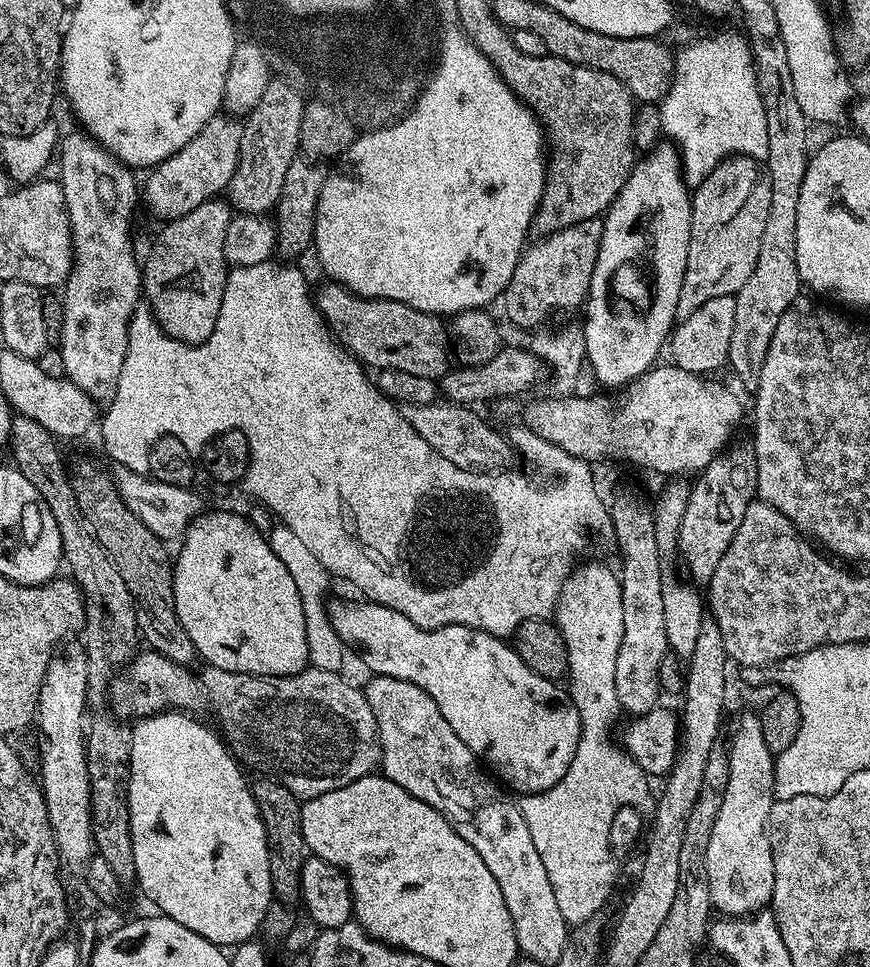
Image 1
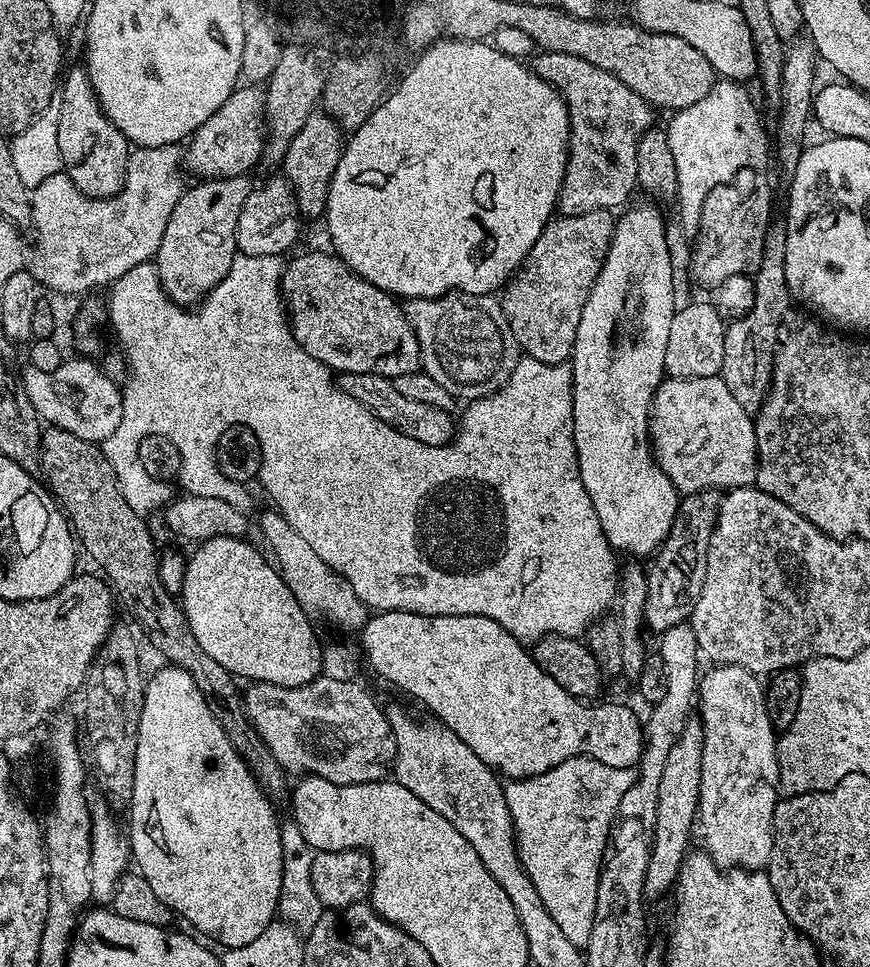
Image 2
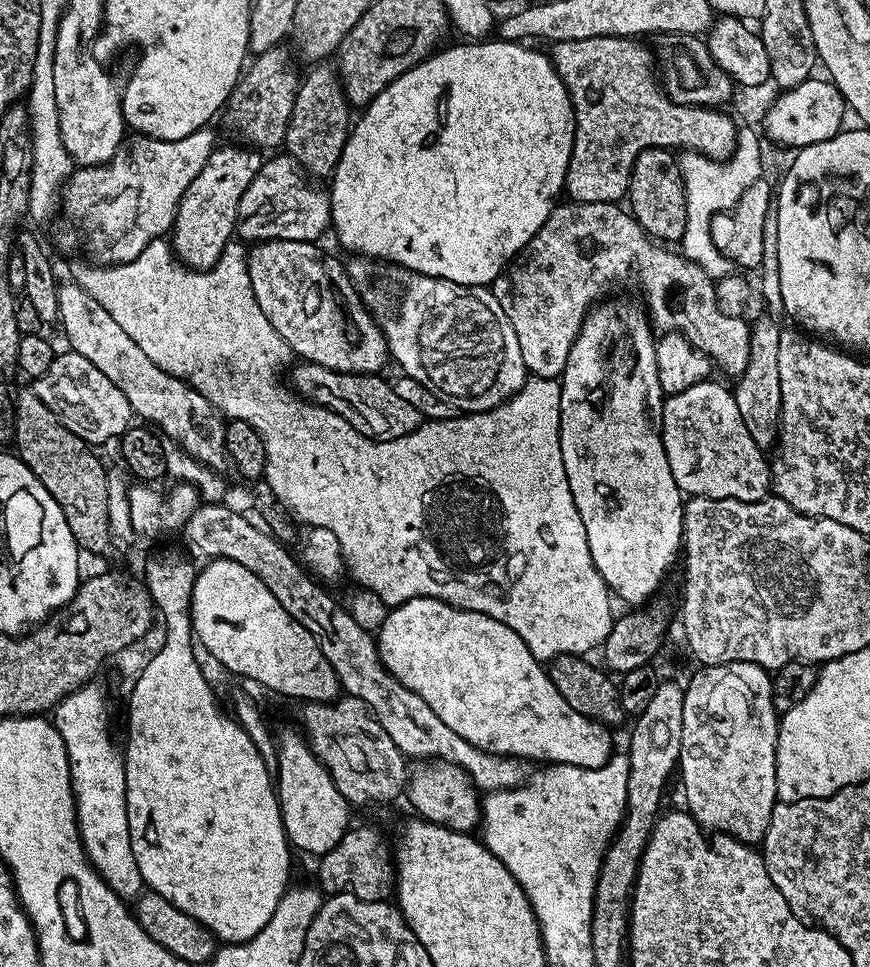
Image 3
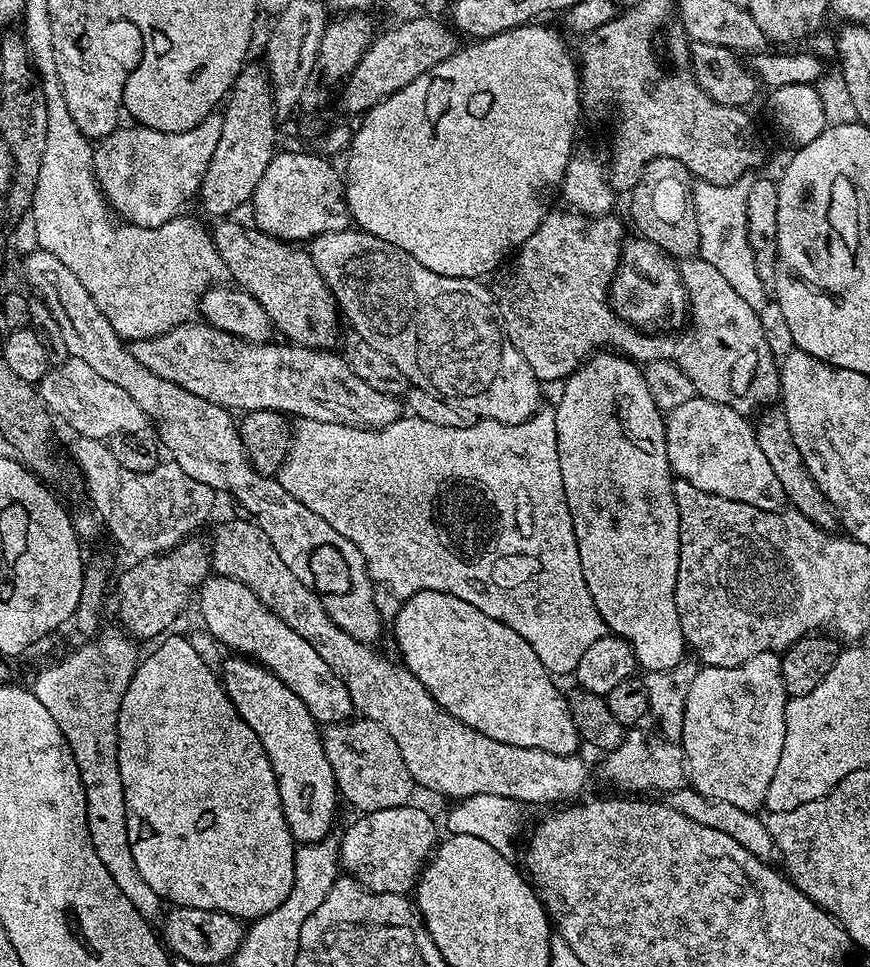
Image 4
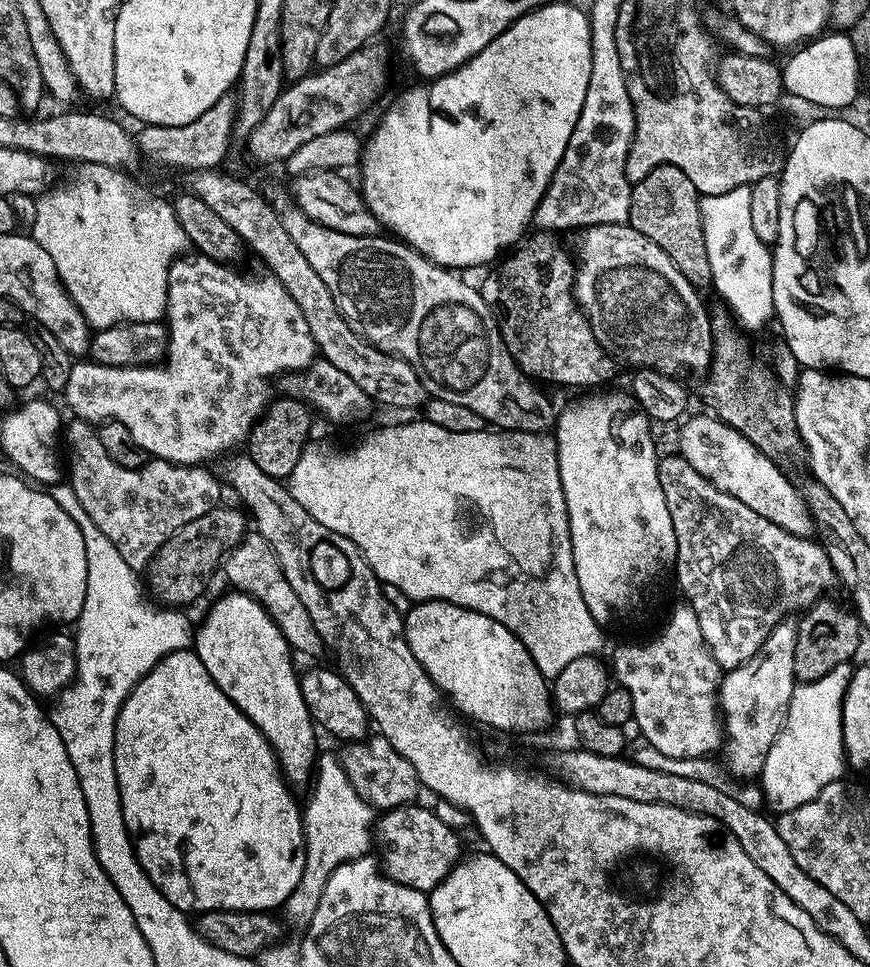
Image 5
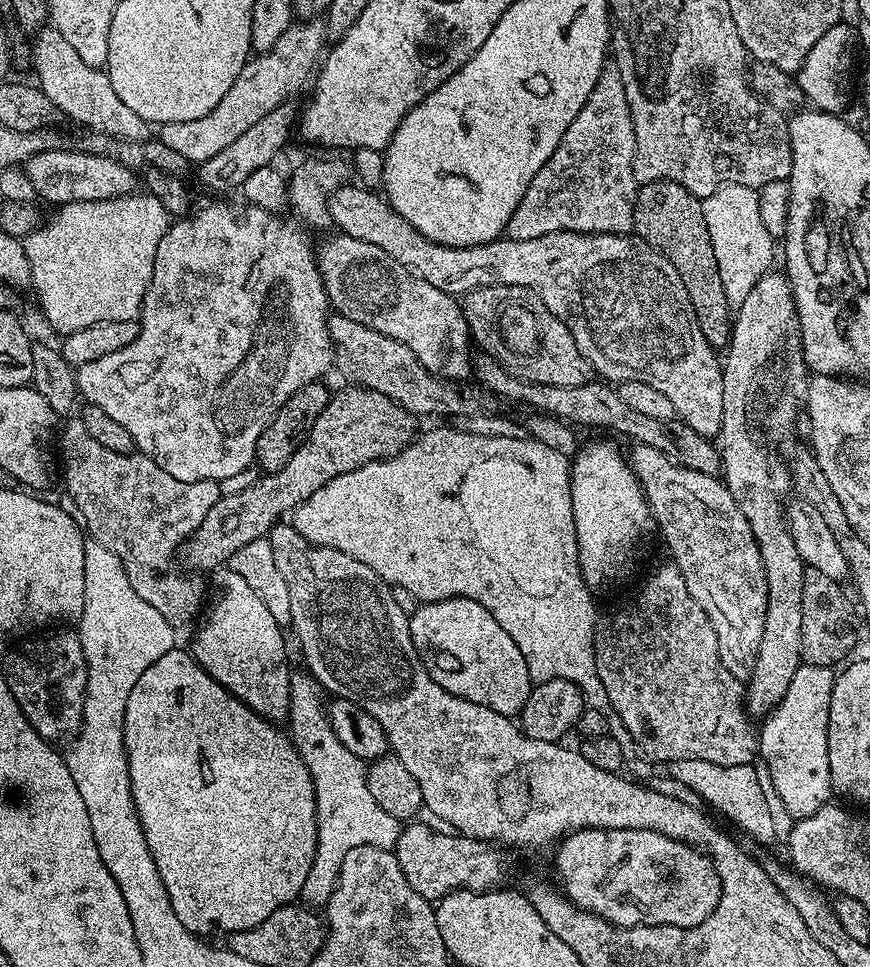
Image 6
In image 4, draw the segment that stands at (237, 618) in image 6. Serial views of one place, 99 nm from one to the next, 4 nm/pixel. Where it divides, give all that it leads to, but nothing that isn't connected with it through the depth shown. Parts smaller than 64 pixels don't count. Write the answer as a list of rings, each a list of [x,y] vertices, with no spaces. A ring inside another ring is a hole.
[[[239,654],[229,655],[224,664],[222,683],[224,693],[238,710],[238,714],[258,734],[258,742],[262,742],[262,750],[266,750],[266,758],[270,758],[270,766],[274,770],[274,778],[278,782],[278,794],[282,798],[282,814],[292,831],[292,838],[297,845],[316,844],[319,840],[329,839],[332,819],[336,816],[336,779],[330,762],[324,757],[324,741],[321,729],[312,719],[310,710],[306,710],[302,698],[286,686],[268,668],[261,668],[255,660],[247,659]]]

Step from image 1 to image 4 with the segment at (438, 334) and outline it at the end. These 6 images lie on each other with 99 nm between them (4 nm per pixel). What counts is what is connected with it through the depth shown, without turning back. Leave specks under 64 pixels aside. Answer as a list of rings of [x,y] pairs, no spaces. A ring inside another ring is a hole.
[[[232,218],[221,219],[217,223],[220,225],[210,232],[227,275],[232,275],[237,280],[233,281],[252,295],[262,310],[266,310],[269,325],[275,331],[277,328],[285,341],[301,344],[304,348],[335,349],[341,339],[342,316],[328,283],[312,260],[311,251],[304,249],[303,252],[300,249],[303,247],[295,243],[277,240],[255,226],[243,228],[234,221]]]

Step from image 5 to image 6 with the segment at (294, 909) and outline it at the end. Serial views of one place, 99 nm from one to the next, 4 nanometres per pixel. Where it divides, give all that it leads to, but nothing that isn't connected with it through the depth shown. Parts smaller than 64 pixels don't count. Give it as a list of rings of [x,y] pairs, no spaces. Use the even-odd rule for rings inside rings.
[[[307,671],[292,672],[286,728],[302,762],[306,762],[306,770],[310,770],[316,803],[314,866],[310,866],[306,882],[302,882],[299,899],[308,906],[324,906],[327,905],[333,886],[338,882],[346,854],[350,854],[350,850],[357,846],[395,849],[402,824],[394,818],[394,814],[386,814],[386,810],[378,806],[374,794],[370,794],[365,761],[350,754],[350,750],[338,742],[338,734],[334,734],[328,721],[326,693]]]

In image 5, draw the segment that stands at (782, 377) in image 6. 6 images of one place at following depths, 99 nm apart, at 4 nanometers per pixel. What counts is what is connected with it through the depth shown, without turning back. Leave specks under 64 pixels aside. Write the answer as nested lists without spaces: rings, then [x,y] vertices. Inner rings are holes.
[[[785,618],[774,625],[759,650],[746,663],[727,669],[720,682],[718,703],[725,734],[722,764],[727,775],[737,776],[740,782],[759,777],[766,754],[770,754],[770,746],[774,746],[776,736],[782,730],[792,691],[798,683],[794,674],[796,624],[790,621]]]

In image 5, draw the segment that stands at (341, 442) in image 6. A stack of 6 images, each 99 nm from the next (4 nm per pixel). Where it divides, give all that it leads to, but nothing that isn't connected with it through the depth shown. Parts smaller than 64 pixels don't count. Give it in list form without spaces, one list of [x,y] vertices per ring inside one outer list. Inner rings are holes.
[[[224,507],[211,508],[206,514],[202,514],[202,518],[194,518],[194,522],[186,522],[182,530],[175,532],[158,549],[156,557],[146,569],[148,575],[146,588],[153,601],[164,606],[192,604],[207,590],[212,575],[215,572],[217,575],[222,561],[232,549],[243,542],[250,528],[245,513],[239,507],[238,509]]]

